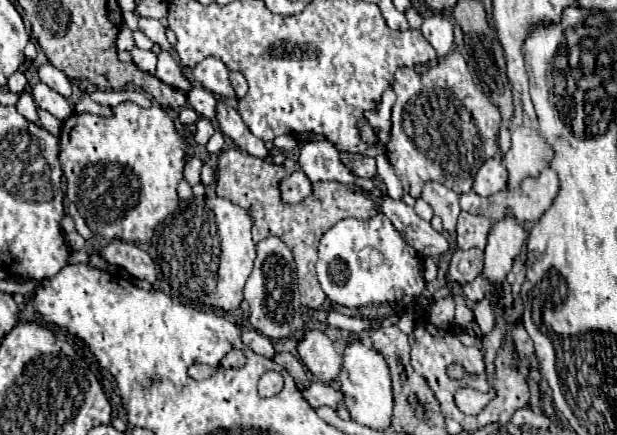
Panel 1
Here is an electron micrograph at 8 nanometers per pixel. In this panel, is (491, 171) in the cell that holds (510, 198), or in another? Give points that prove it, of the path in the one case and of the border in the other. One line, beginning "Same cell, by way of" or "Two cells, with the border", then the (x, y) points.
Two cells, with the border (473, 191), (476, 192), (478, 196), (486, 197), (491, 196), (492, 194), (497, 194), (498, 192), (505, 190), (507, 187)

